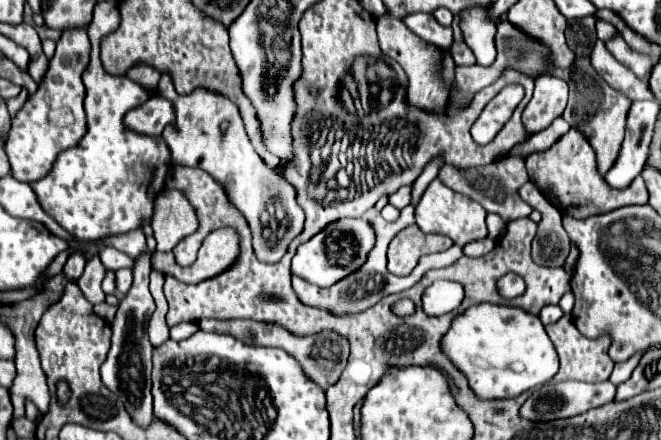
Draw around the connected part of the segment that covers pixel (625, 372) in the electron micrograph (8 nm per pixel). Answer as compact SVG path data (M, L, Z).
M641 353L639 355L635 355L633 359L629 359L629 361L625 361L625 363L617 363L615 365L615 369L613 369L613 373L611 373L611 377L609 377L609 381L613 383L613 385L619 385L619 383L623 383L623 381L627 381L629 377L631 377L631 373L633 373L633 369L635 369L635 365L637 365L637 361L639 361L639 357L641 357Z

